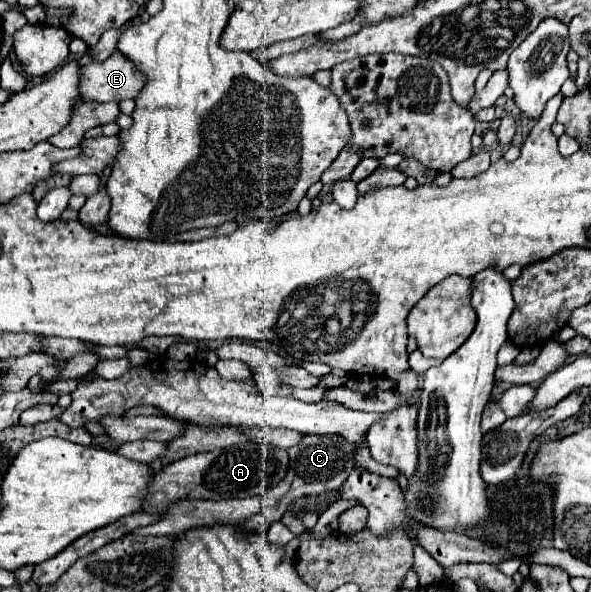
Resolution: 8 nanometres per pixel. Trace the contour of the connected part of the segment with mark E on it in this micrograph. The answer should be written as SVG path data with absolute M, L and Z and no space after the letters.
M114 52L104 62L82 68L80 92L86 100L96 102L134 100L146 86L146 80L148 78L122 52Z

